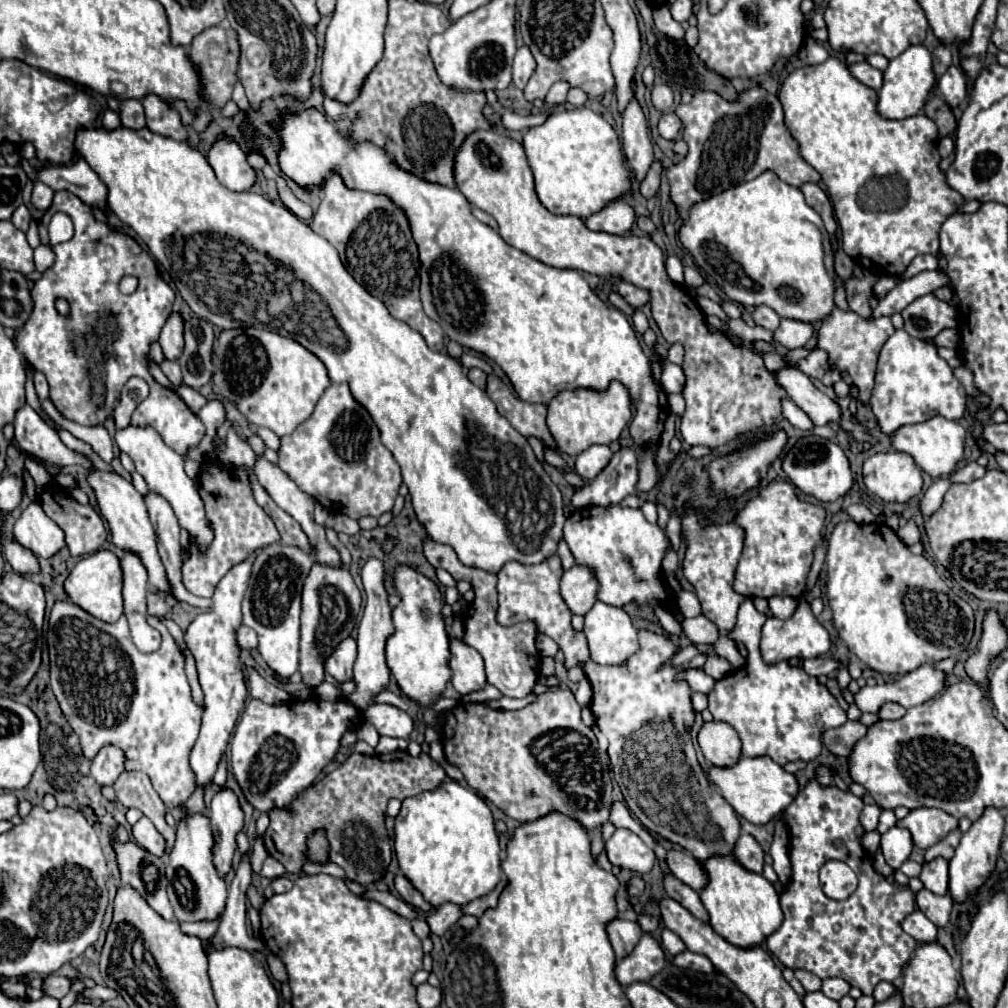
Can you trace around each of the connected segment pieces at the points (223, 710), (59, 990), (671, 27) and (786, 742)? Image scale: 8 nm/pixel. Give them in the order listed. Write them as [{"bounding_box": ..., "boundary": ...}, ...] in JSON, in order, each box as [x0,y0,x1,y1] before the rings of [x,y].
[{"bounding_box":[184,557,254,789],"boundary":[[[254,557],[246,559],[244,563],[232,567],[216,587],[212,597],[212,609],[208,613],[198,615],[190,627],[184,631],[186,647],[192,651],[198,667],[198,679],[204,691],[204,715],[202,715],[202,729],[196,745],[190,753],[190,769],[196,777],[196,787],[206,789],[212,783],[212,777],[218,769],[220,759],[228,749],[228,741],[236,719],[246,701],[246,683],[242,675],[242,663],[238,659],[238,643],[236,643],[236,629],[240,627],[240,601],[246,591],[246,583],[250,577]]]},{"bounding_box":[42,975,70,999],"boundary":[[[49,975],[44,979],[42,991],[44,994],[52,995],[56,999],[62,999],[70,989],[70,979],[60,975]]]},{"bounding_box":[654,7,684,39],"boundary":[[[658,7],[654,9],[654,25],[660,33],[672,37],[672,39],[682,39],[684,37],[684,29],[678,21],[674,21],[674,17],[670,15],[668,7]]]},{"bounding_box":[708,599,848,765],"boundary":[[[744,599],[730,637],[746,647],[748,663],[716,681],[714,689],[708,693],[708,709],[714,719],[722,719],[736,729],[744,757],[768,755],[778,765],[790,761],[812,761],[820,755],[824,729],[840,727],[848,717],[834,697],[808,697],[808,673],[802,667],[790,667],[786,661],[764,665],[758,643],[766,619],[766,615],[756,611],[752,599]]]}]

